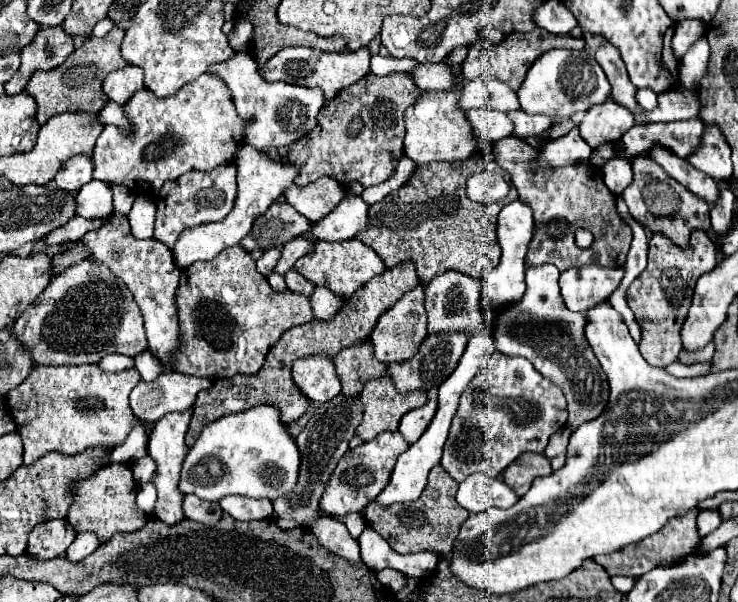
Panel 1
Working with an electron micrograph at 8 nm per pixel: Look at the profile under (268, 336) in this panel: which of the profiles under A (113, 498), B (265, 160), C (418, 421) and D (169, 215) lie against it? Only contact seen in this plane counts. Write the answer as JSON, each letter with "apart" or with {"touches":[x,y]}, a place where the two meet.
{"A":"apart","B":{"touches":[210,258]},"C":"apart","D":"apart"}

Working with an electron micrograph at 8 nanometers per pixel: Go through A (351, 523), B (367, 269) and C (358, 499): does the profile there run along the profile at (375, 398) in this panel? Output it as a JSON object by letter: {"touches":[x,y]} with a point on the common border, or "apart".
{"A":"apart","B":"apart","C":{"touches":[381,432]}}

